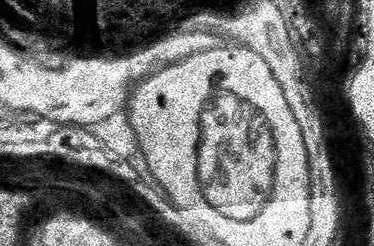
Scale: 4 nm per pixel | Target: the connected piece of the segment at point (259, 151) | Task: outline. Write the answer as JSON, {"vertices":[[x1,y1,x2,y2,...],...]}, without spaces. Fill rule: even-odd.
{"vertices":[[211,79,211,91,207,91,207,99,199,103,199,135,195,135,195,191,199,191,199,199,211,207,211,215,223,215,227,223,255,223,263,211,267,211,267,203,275,199,275,179,279,179,279,139,275,139,275,127,271,127,271,119,251,103,251,99,243,99,243,95,235,95,235,79]]}

